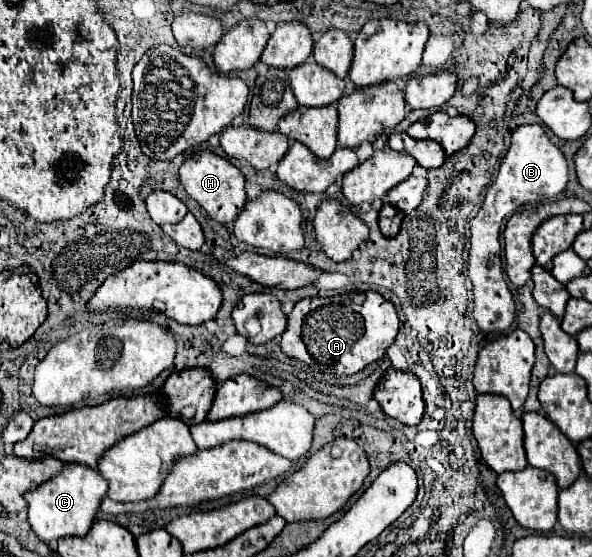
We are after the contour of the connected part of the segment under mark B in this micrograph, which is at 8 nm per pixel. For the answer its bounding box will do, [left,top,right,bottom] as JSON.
[469,124,567,334]

